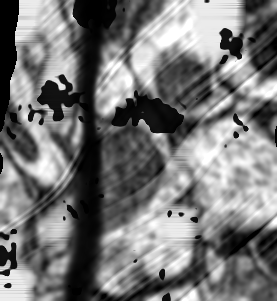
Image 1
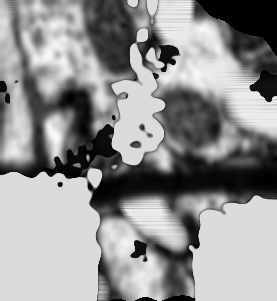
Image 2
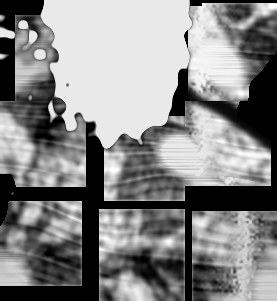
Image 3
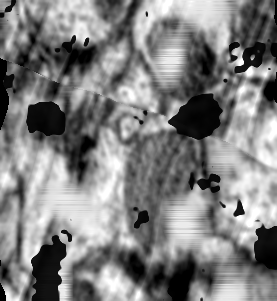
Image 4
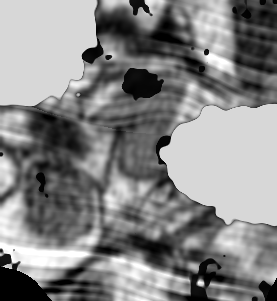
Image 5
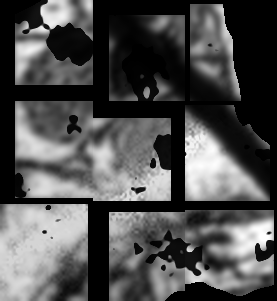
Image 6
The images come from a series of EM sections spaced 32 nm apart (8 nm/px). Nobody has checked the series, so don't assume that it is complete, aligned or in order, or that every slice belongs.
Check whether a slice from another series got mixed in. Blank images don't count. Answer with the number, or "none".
none

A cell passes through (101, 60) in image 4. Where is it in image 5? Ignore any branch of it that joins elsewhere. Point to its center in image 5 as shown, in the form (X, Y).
(121, 231)

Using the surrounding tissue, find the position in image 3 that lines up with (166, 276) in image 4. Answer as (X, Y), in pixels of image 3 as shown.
(174, 265)

